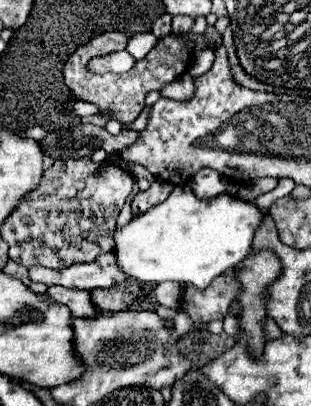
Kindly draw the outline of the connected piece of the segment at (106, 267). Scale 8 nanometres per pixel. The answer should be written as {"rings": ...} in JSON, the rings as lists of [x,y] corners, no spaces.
{"rings":[[[114,253],[100,255],[92,263],[70,265],[62,271],[32,267],[28,273],[32,281],[42,281],[46,285],[62,285],[68,289],[86,289],[86,291],[92,291],[96,287],[112,287],[128,279],[128,275],[116,265]]]}

